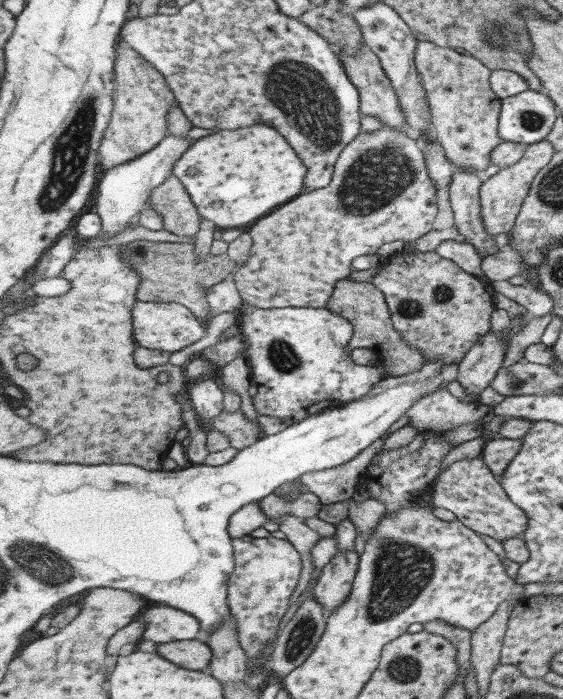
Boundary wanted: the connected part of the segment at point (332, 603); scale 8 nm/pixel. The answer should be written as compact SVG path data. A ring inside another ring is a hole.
M353 548L338 552L334 560L323 568L323 574L313 591L327 612L333 613L347 602L357 578L359 562L360 556Z

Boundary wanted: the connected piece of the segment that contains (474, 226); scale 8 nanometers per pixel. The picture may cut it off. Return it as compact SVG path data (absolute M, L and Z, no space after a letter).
M455 168L453 180L449 186L449 200L452 208L452 222L454 230L466 237L485 256L499 254L500 248L495 246L495 235L487 233L483 221L483 205L481 205L480 188L484 181L477 172Z

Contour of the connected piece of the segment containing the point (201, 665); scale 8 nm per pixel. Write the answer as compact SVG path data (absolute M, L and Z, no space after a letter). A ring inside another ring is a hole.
M203 637L167 644L157 643L156 652L183 668L195 671L209 671L213 661L213 649Z

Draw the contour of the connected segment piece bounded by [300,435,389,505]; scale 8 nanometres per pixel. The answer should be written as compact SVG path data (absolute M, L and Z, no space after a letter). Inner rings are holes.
M383 435L355 458L341 466L307 472L301 475L300 479L309 486L309 491L319 498L322 505L349 501L356 494L356 487L365 474L365 468L373 462L375 454L385 450L387 438L389 435Z

